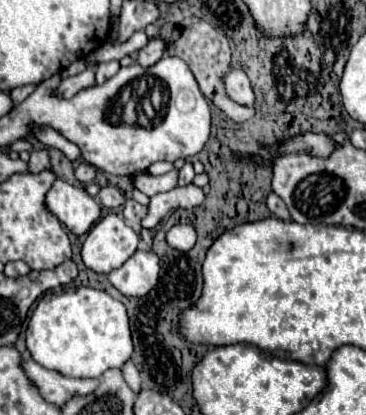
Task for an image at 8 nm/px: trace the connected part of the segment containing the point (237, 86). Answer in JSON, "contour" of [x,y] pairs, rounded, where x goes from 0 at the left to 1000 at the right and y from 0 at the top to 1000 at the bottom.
{"contour":[[[631,166],[631,176],[615,186],[615,214],[620,214],[620,229],[658,253],[686,258],[697,248],[680,186],[658,166]]]}

